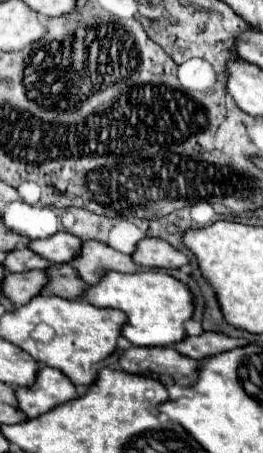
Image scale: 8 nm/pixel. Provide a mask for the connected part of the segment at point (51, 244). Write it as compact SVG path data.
M57 233L47 239L35 239L29 243L31 249L35 249L39 255L43 255L51 263L71 263L81 249L83 241L71 233Z

